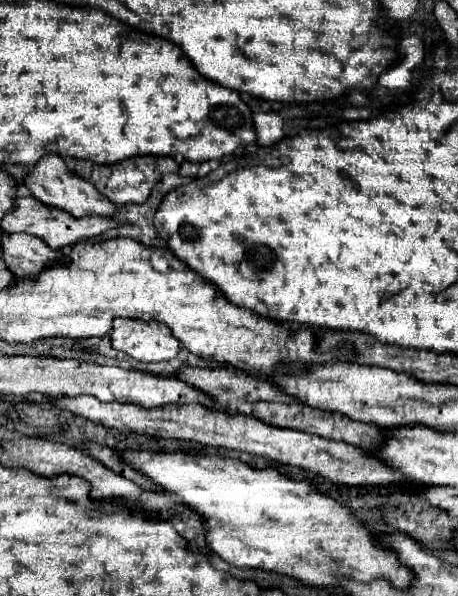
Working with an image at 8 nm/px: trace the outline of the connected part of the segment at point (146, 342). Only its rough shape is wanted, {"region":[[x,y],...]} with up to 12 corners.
{"region":[[118,317],[110,337],[116,351],[144,363],[180,351],[158,321]]}

